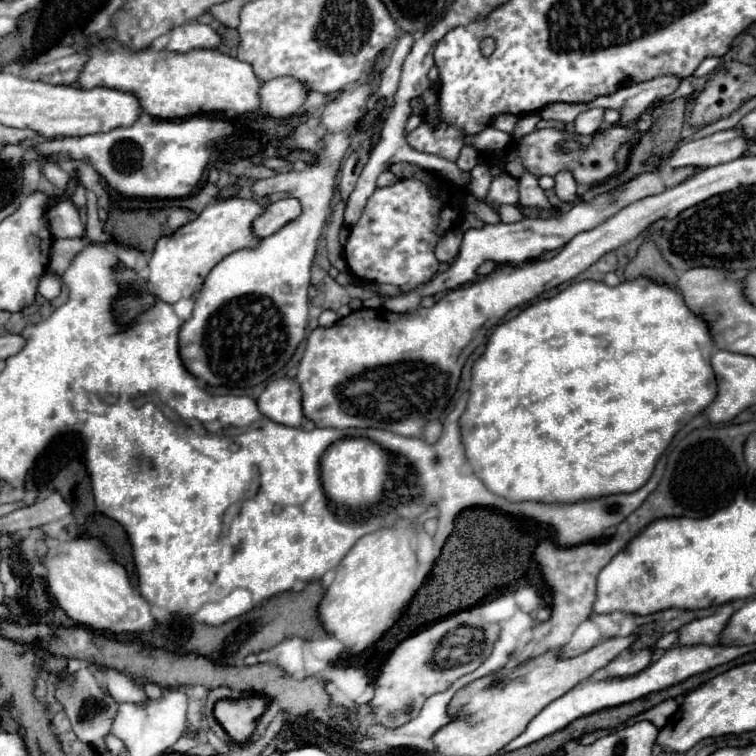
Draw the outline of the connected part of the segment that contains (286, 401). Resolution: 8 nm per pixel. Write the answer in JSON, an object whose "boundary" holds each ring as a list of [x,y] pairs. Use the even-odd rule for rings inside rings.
{"boundary":[[[279,377],[269,381],[257,399],[259,411],[275,423],[299,427],[303,421],[301,385],[293,377]]]}

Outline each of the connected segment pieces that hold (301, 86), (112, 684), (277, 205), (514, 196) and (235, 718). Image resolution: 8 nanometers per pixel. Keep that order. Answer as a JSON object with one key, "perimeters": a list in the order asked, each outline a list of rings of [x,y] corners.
{"perimeters":[[[[277,77],[261,89],[261,109],[271,117],[289,117],[307,101],[311,89],[295,77]]],[[[105,669],[107,675],[107,689],[109,695],[117,701],[143,701],[145,693],[139,683],[135,683],[131,677],[125,677],[125,673],[117,669]]],[[[287,197],[287,199],[279,199],[275,203],[271,203],[265,213],[261,217],[255,219],[253,229],[259,237],[269,237],[273,233],[277,233],[281,227],[285,227],[289,221],[297,219],[301,215],[301,203],[295,197]]],[[[499,173],[493,177],[485,203],[491,209],[501,205],[517,205],[519,203],[519,179],[509,173]]],[[[247,695],[241,699],[221,699],[215,705],[215,717],[233,741],[245,743],[257,725],[257,719],[269,709],[263,695]]]]}

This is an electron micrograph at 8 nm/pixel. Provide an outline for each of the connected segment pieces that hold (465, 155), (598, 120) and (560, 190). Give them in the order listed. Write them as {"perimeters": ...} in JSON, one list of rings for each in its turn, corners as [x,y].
{"perimeters":[[[[463,147],[461,149],[461,153],[459,153],[459,159],[455,161],[457,163],[457,167],[461,169],[461,171],[465,171],[465,173],[469,173],[475,165],[479,165],[479,151],[475,149],[475,147]]],[[[589,109],[585,113],[581,113],[577,119],[575,119],[575,133],[577,135],[591,135],[595,133],[601,125],[603,125],[603,115],[605,115],[607,109]]],[[[563,171],[563,173],[557,173],[557,177],[555,177],[555,191],[557,191],[557,197],[563,201],[563,203],[567,203],[567,205],[571,205],[571,203],[575,203],[577,201],[577,183],[575,183],[575,179],[571,177],[571,173],[567,173],[567,171]]]]}

